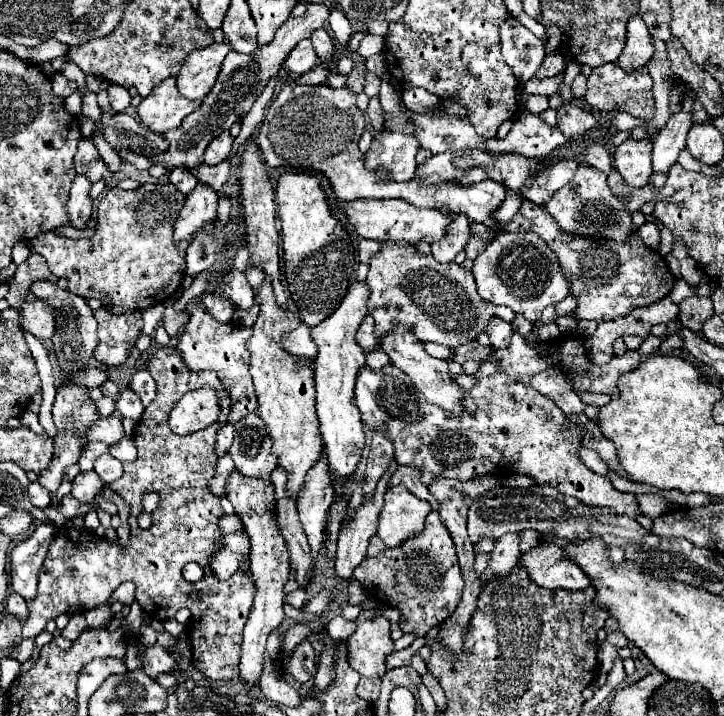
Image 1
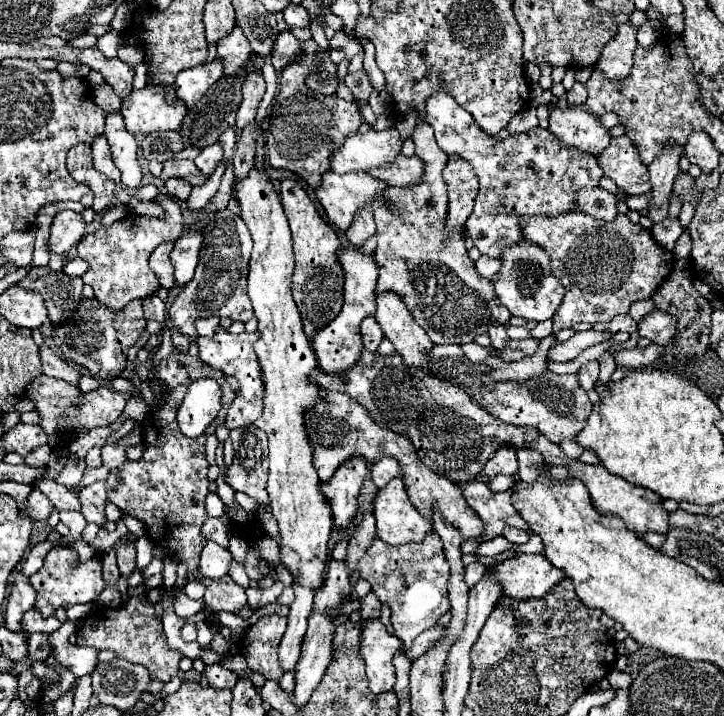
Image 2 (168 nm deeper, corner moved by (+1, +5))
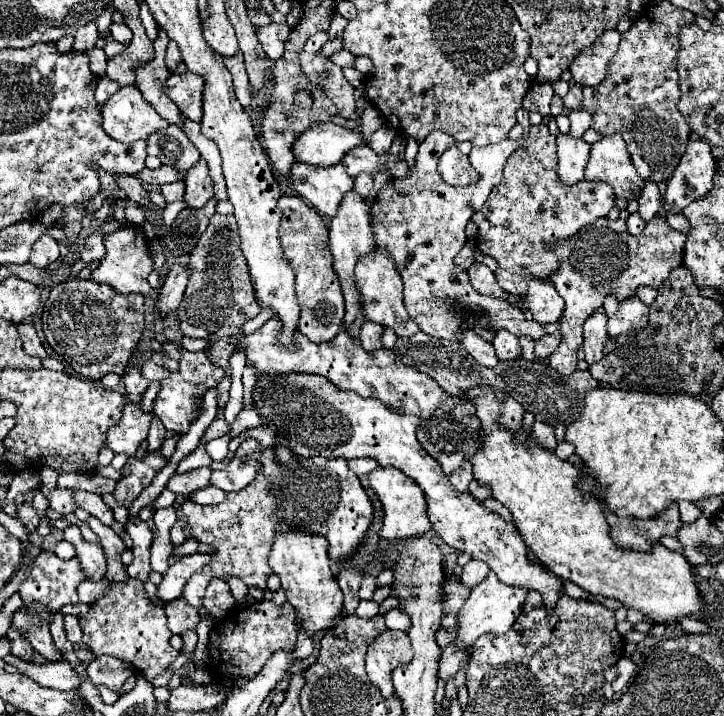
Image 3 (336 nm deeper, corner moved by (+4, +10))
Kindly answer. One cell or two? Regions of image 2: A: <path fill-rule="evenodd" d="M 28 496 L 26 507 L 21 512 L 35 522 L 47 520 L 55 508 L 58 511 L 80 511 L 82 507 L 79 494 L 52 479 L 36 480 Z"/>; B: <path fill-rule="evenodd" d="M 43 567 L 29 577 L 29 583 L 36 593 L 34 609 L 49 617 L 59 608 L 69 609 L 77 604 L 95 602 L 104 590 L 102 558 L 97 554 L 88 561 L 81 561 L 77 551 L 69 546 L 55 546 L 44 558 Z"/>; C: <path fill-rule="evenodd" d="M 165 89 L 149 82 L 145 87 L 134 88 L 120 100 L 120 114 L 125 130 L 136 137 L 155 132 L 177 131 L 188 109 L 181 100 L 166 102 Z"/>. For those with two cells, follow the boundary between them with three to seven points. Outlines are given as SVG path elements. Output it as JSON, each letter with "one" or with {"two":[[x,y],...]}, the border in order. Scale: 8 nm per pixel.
{"A":{"two":[[33,488],[38,488],[55,507]]},"B":"one","C":"one"}

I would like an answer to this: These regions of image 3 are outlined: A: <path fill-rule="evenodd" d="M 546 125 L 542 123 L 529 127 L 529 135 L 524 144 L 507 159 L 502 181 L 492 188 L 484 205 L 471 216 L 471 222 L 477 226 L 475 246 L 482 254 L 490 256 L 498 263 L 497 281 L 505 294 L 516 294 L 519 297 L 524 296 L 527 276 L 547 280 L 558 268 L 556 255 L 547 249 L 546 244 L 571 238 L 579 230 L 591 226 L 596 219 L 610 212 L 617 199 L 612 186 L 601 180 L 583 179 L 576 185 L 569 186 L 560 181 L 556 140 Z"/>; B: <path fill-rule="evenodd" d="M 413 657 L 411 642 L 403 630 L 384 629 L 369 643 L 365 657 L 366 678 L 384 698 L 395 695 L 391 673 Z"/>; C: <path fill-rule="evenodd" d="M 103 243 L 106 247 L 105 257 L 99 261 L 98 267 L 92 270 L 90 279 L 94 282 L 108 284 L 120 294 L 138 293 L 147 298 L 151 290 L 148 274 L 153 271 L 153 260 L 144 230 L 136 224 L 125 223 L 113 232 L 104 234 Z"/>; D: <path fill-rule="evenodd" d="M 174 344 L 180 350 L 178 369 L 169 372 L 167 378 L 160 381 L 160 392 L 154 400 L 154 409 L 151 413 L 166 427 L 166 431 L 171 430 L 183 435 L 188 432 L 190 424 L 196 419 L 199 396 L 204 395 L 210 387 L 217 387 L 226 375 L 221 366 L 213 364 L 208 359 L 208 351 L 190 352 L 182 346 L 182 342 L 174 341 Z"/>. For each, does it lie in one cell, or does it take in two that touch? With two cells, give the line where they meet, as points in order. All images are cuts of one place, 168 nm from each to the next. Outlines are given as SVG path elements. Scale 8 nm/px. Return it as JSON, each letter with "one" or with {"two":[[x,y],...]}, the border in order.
{"A":"one","B":"one","C":"one","D":"one"}

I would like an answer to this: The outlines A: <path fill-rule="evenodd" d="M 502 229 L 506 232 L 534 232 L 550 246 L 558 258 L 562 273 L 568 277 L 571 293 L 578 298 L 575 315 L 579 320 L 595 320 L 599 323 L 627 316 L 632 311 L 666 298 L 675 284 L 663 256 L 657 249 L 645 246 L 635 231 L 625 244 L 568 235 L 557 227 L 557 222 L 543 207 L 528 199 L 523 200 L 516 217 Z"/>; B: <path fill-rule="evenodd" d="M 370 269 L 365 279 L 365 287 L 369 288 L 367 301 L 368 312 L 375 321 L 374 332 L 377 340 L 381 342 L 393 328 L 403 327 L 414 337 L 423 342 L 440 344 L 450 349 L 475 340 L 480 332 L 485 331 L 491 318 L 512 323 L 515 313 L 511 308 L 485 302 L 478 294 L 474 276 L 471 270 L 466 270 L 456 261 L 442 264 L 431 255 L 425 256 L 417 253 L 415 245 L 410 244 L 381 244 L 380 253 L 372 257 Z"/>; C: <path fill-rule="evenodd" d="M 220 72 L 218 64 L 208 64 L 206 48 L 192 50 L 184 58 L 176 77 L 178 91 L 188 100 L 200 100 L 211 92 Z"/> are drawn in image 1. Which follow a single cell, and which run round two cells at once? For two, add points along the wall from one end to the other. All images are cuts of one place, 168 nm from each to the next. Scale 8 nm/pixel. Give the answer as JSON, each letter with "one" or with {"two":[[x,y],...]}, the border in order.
{"A":"one","B":"one","C":"one"}

